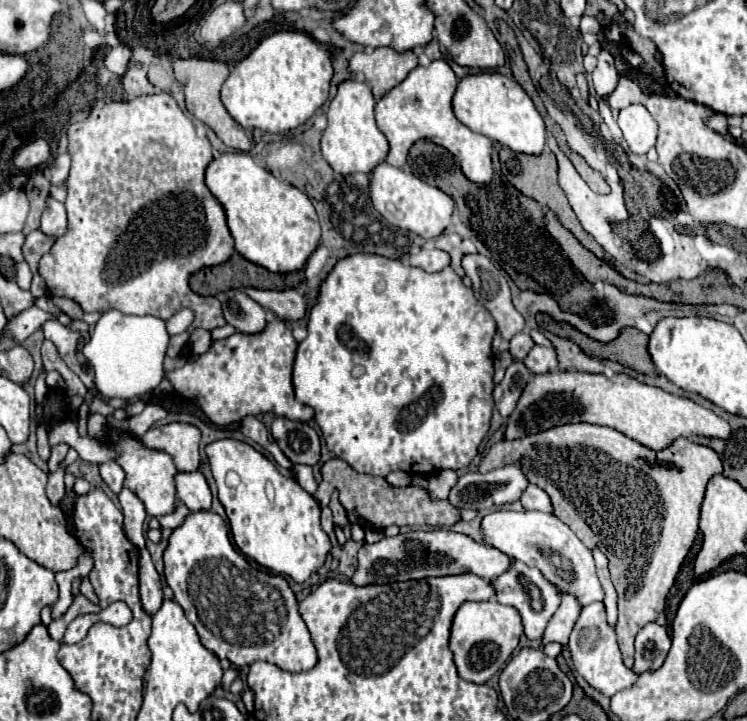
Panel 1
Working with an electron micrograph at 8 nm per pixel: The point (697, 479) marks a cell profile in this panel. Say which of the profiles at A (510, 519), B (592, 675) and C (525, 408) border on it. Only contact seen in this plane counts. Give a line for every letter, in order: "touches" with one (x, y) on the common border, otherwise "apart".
A: touches (572, 531)
B: touches (616, 639)
C: touches (607, 427)

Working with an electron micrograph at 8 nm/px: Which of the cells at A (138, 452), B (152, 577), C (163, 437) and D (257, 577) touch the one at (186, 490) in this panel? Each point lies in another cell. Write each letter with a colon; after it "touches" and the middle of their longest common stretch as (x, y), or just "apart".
A: touches (175, 487)
B: apart
C: touches (188, 471)
D: touches (200, 510)

